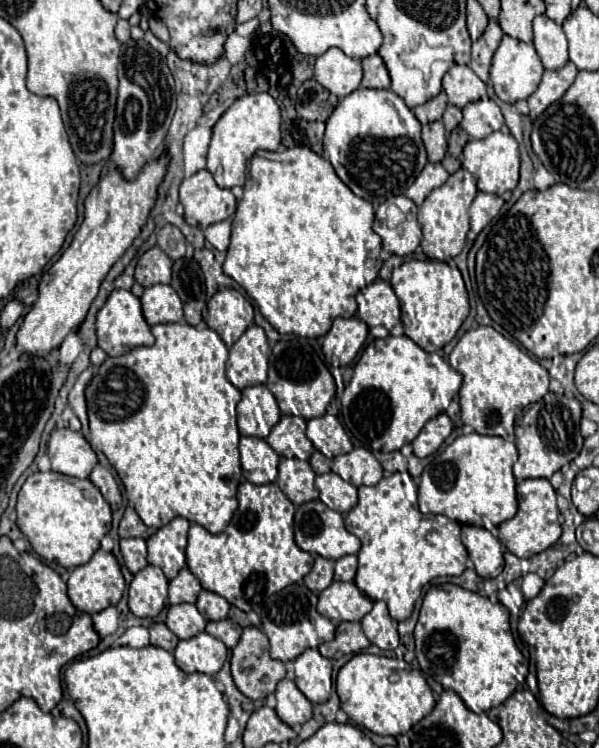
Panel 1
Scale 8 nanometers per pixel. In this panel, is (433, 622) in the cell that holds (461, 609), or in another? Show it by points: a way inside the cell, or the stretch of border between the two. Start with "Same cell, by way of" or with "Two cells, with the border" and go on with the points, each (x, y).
Same cell, by way of (449, 619)

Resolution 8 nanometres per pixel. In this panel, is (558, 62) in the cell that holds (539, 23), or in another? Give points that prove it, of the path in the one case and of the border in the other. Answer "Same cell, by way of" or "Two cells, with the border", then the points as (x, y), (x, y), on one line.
Same cell, by way of (543, 44)

